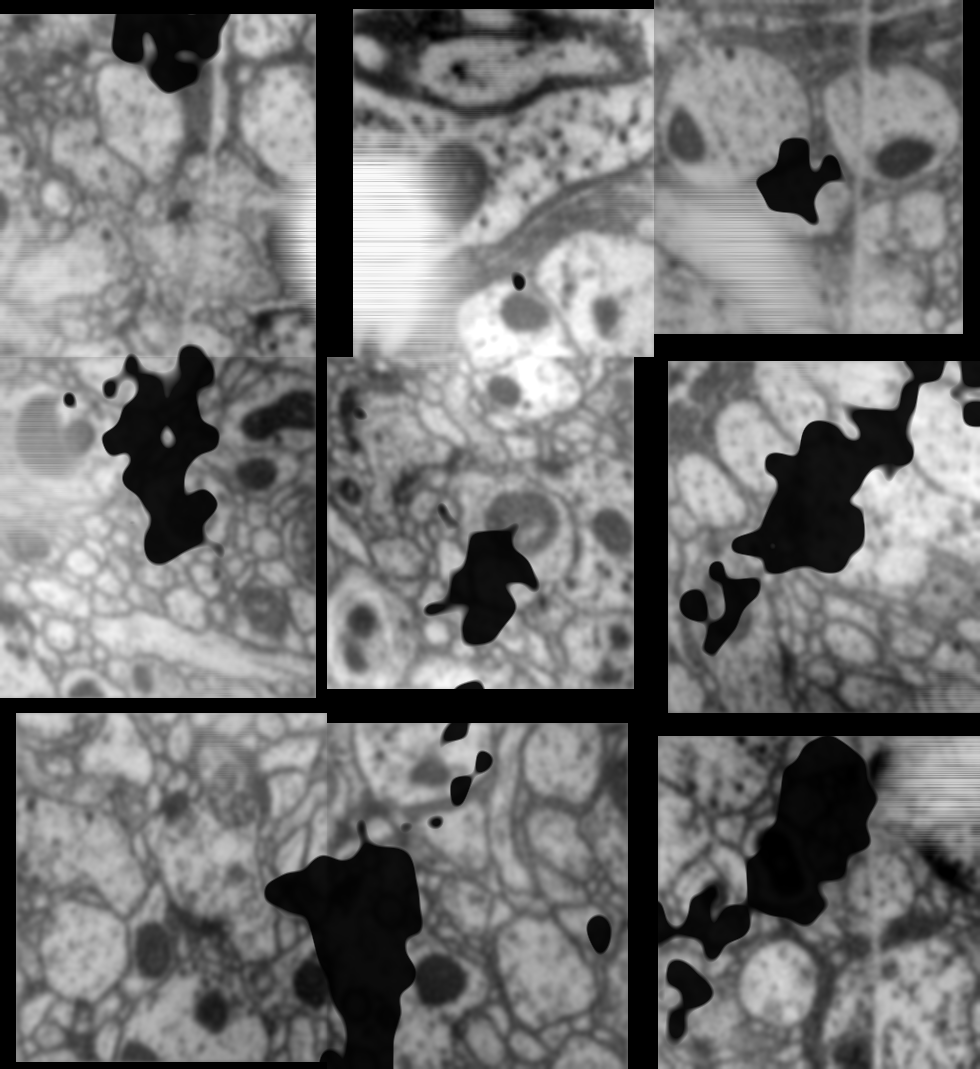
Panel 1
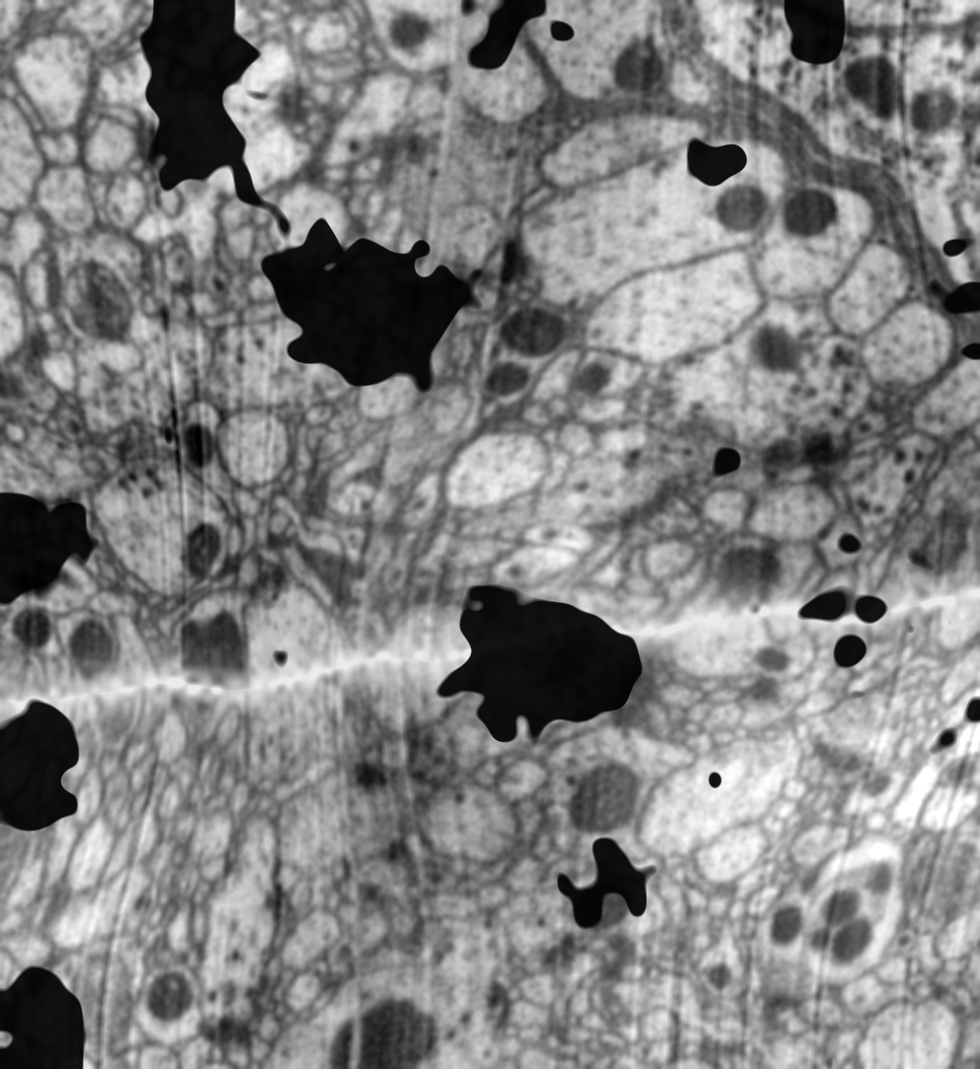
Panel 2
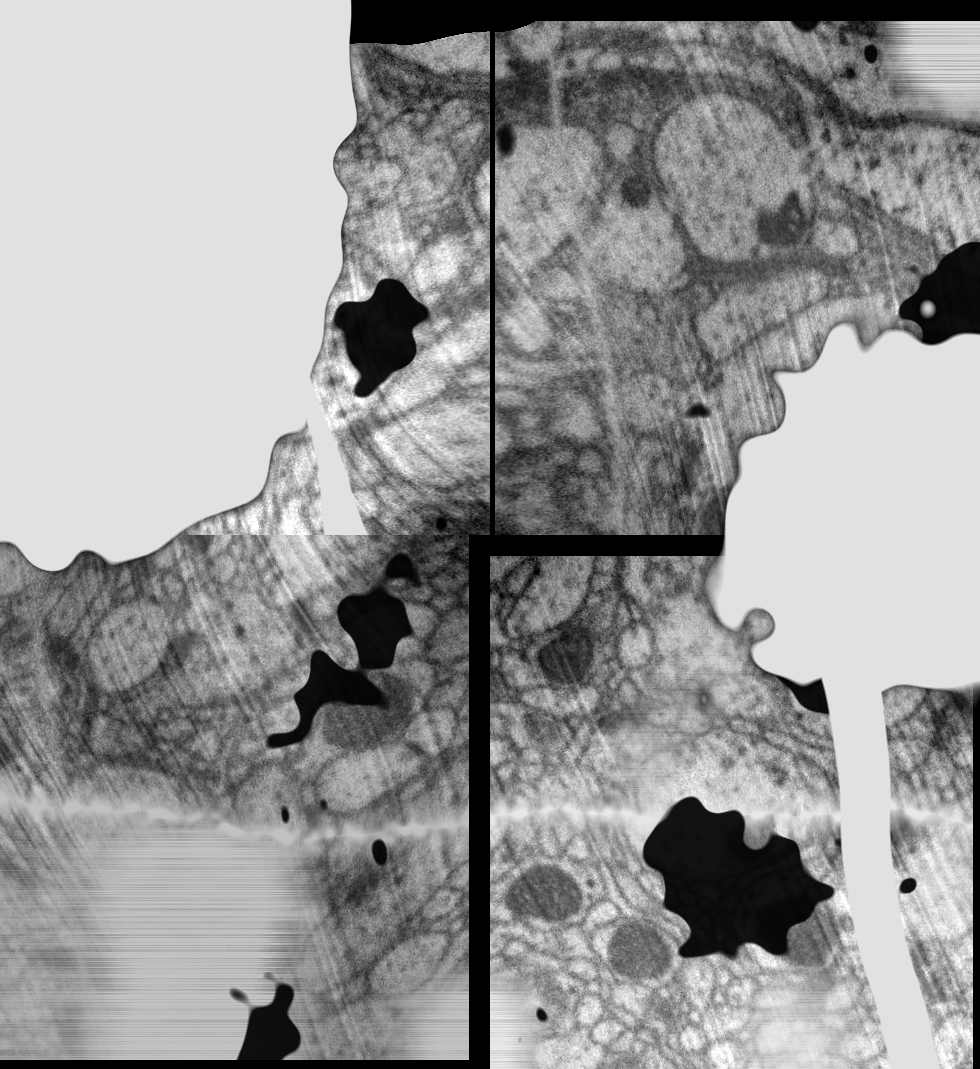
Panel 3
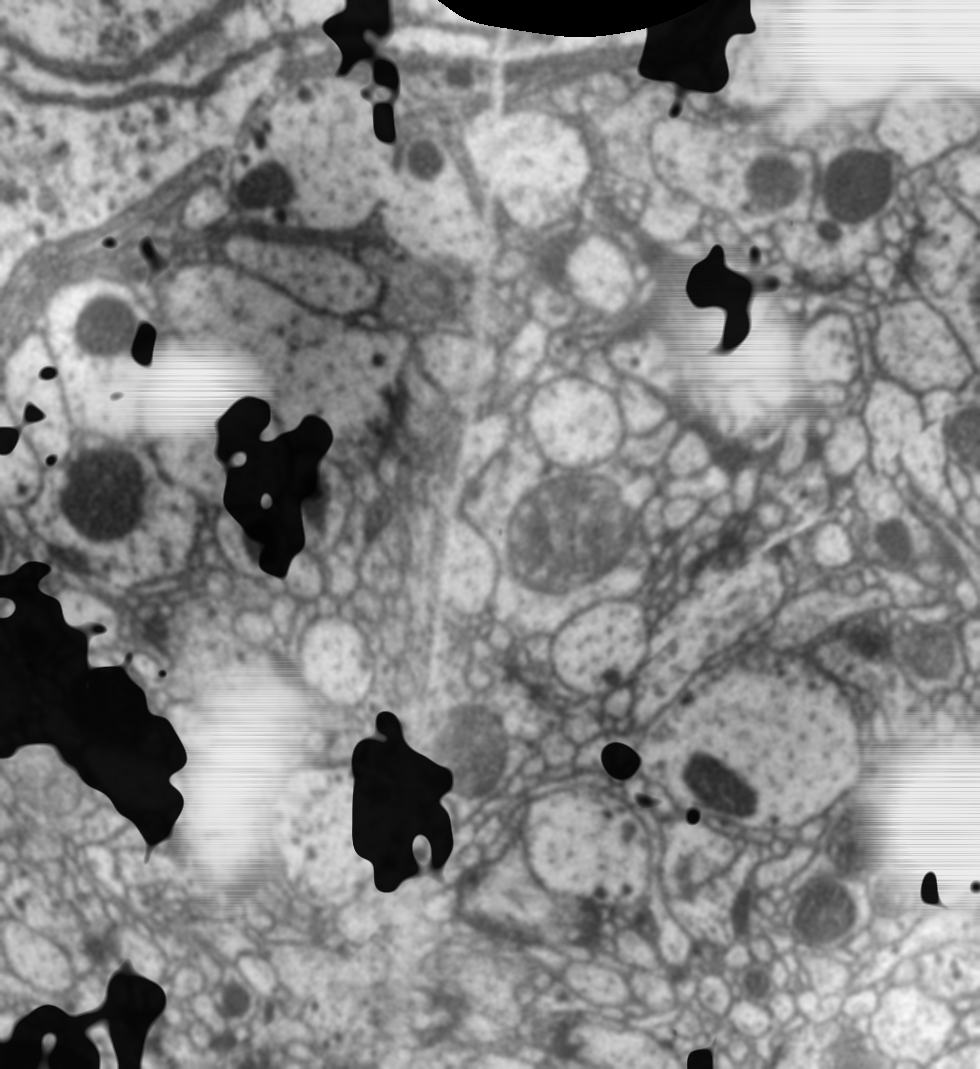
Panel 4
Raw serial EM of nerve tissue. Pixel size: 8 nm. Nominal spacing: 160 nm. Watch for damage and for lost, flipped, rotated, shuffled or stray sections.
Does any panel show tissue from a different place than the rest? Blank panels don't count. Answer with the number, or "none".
none

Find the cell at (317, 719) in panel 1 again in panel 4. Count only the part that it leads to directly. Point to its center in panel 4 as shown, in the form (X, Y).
(915, 342)

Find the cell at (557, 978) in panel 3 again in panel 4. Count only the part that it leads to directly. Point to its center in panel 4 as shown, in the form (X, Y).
(964, 969)

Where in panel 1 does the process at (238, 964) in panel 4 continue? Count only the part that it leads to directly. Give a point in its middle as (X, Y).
(53, 193)

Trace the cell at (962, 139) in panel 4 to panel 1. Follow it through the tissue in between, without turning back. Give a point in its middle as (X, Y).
(564, 758)

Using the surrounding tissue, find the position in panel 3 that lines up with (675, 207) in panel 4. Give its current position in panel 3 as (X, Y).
(361, 239)

